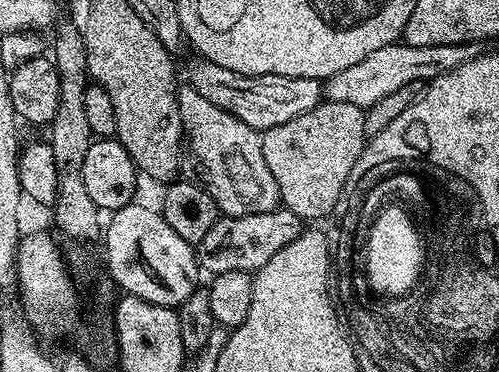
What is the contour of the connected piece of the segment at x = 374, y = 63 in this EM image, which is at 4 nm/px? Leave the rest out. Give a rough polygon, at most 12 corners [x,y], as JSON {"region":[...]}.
{"region":[[399,40],[325,79],[332,102],[368,108],[478,57],[474,44]]}

